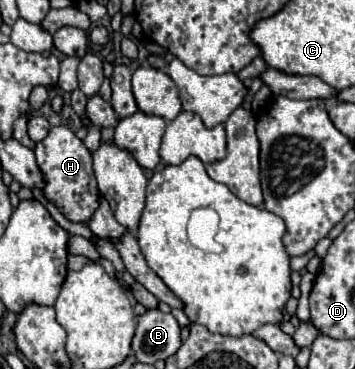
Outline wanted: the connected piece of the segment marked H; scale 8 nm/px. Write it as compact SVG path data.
M52 127L48 137L36 143L34 153L44 177L44 197L56 205L68 221L90 223L92 215L100 207L102 193L92 171L92 153L86 149L86 145L68 127Z

